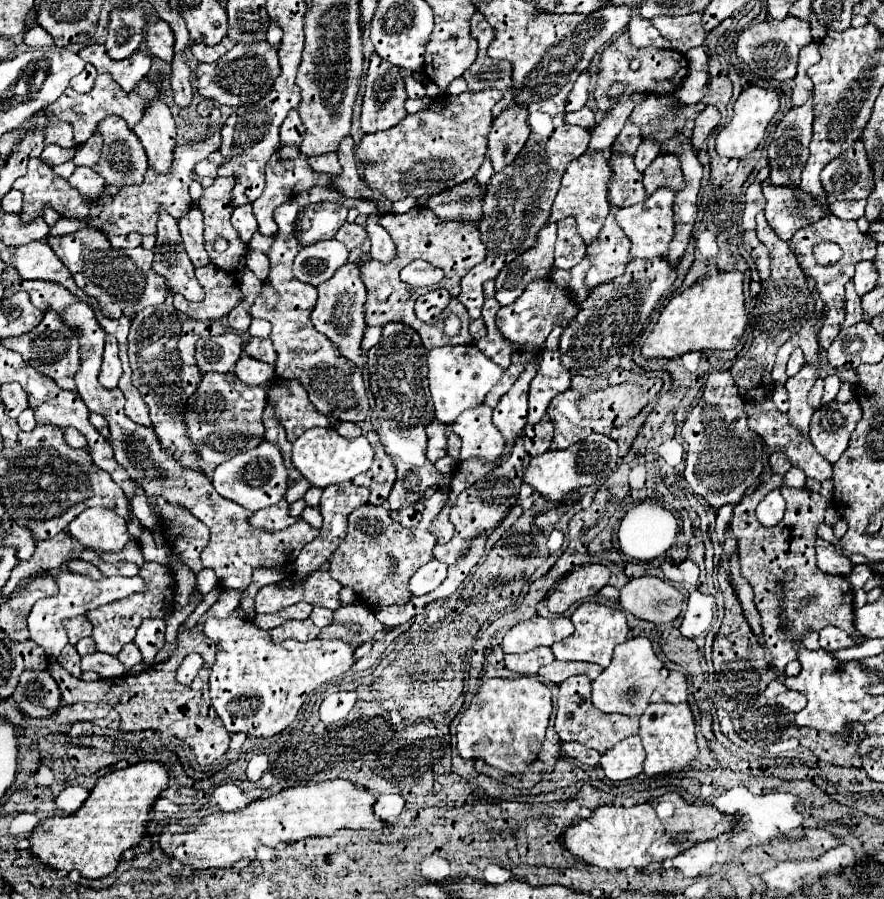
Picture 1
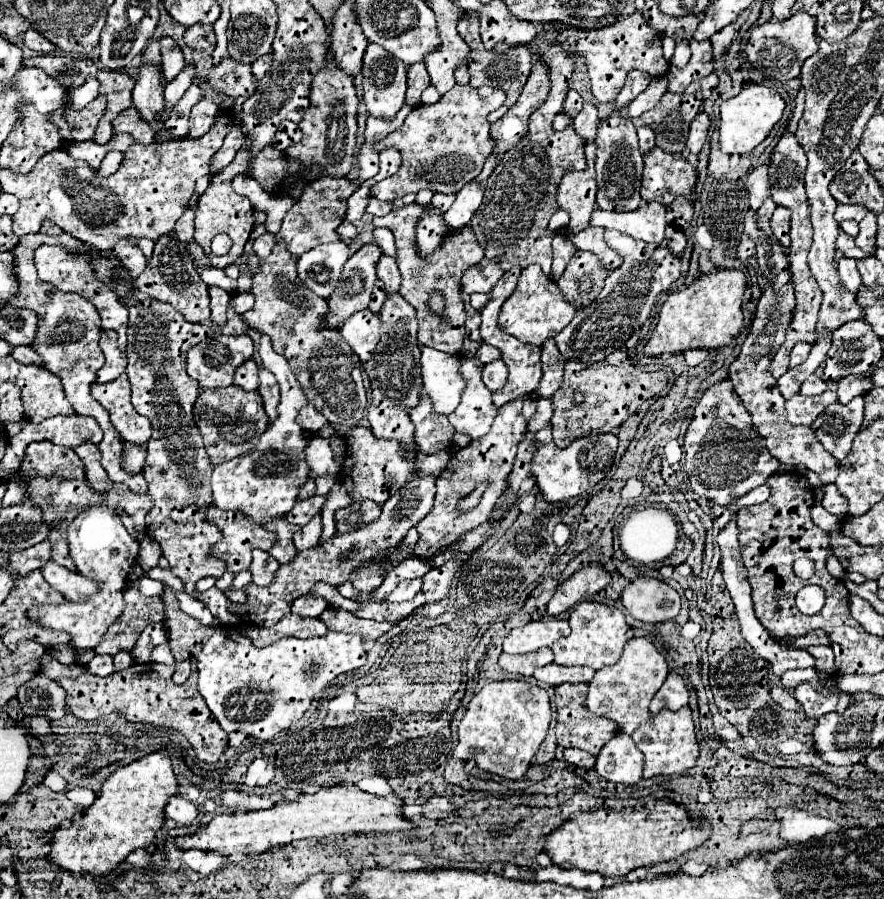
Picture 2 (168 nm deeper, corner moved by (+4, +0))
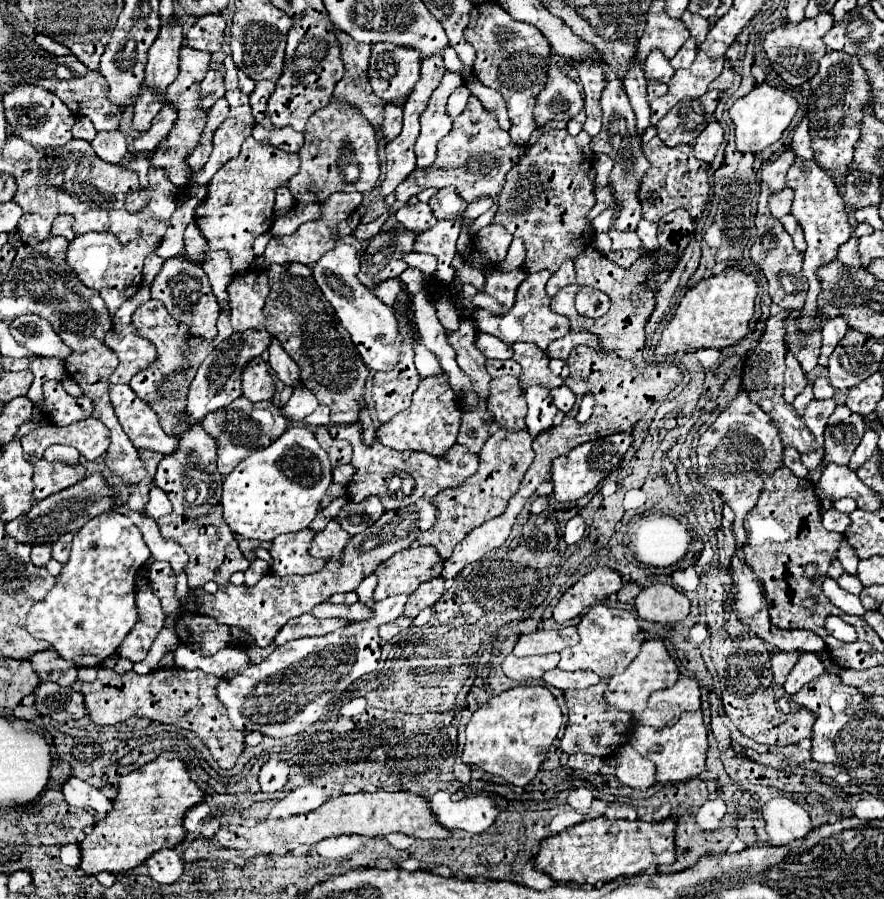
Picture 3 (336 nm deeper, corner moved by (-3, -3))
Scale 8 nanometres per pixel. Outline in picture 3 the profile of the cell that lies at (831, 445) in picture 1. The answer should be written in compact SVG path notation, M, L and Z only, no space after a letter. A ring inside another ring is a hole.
M837 406L835 412L829 416L829 424L825 428L823 464L817 470L809 472L809 480L813 480L813 484L817 484L819 476L821 476L821 468L825 468L825 464L829 464L829 462L847 464L851 452L857 448L863 434L865 434L863 416L851 412L847 406Z

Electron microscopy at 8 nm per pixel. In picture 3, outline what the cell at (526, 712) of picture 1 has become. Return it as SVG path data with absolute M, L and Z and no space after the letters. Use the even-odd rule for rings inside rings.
M515 686L505 690L473 712L461 760L497 774L515 786L525 786L539 772L549 746L557 738L561 718L561 708L547 686Z

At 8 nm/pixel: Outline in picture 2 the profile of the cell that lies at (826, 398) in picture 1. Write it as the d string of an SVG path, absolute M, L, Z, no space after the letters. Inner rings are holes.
M824 391L816 397L804 397L800 393L786 399L786 419L794 425L812 425L812 421L830 405L836 403L836 391Z

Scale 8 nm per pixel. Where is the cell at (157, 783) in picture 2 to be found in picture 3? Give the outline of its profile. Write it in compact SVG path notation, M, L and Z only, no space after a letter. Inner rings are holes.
M163 752L153 762L145 764L143 770L123 776L113 810L105 820L97 822L93 832L79 844L83 858L81 870L87 874L119 874L141 866L151 854L163 848L175 848L185 840L183 818L187 810L201 804L203 796L205 792L189 778L177 752Z

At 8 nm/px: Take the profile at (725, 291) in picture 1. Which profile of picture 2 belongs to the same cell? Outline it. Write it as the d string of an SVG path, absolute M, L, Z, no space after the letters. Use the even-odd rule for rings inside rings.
M718 269L716 273L702 275L690 287L668 295L660 307L658 323L652 337L644 345L644 355L660 357L662 353L684 353L688 349L716 349L726 347L742 329L742 295L746 289L746 277L742 271Z

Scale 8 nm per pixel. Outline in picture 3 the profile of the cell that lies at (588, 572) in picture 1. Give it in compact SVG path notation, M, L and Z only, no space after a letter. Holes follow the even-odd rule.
M595 568L587 572L577 584L573 584L559 600L553 610L553 620L565 624L575 616L583 614L589 606L605 600L609 594L619 592L623 586L621 576L611 568Z

